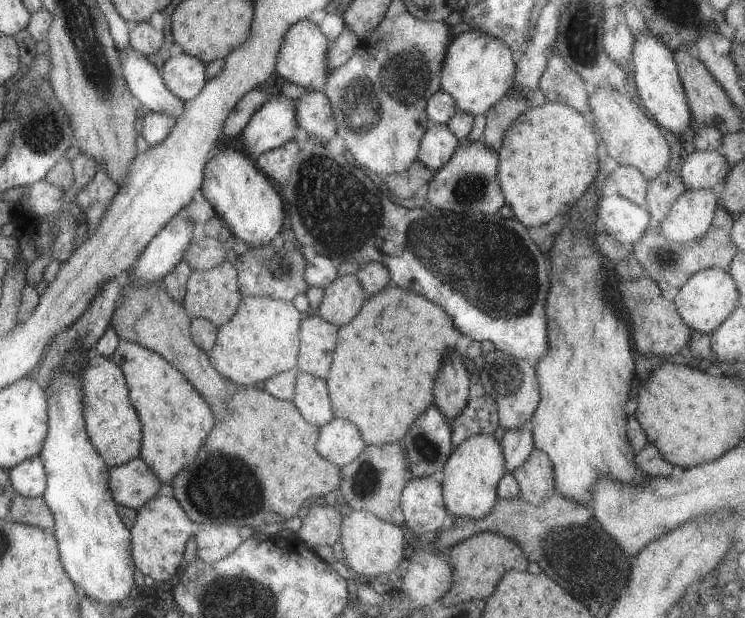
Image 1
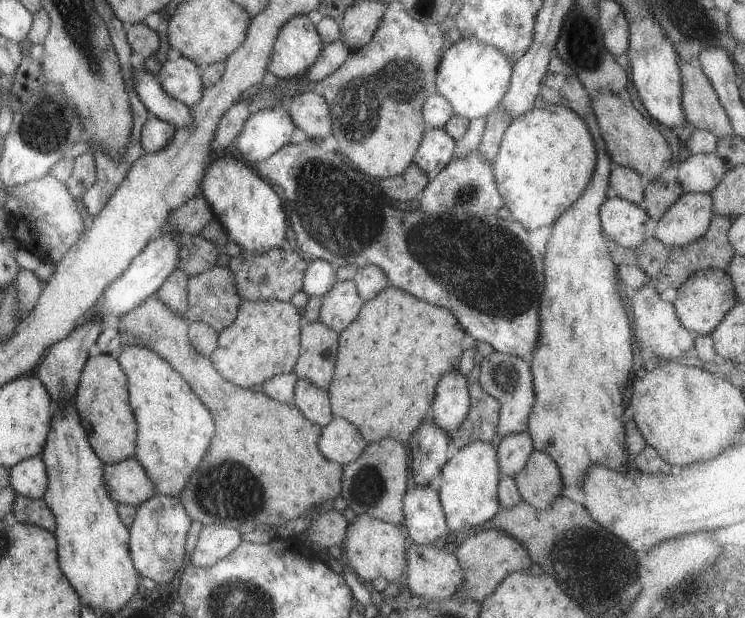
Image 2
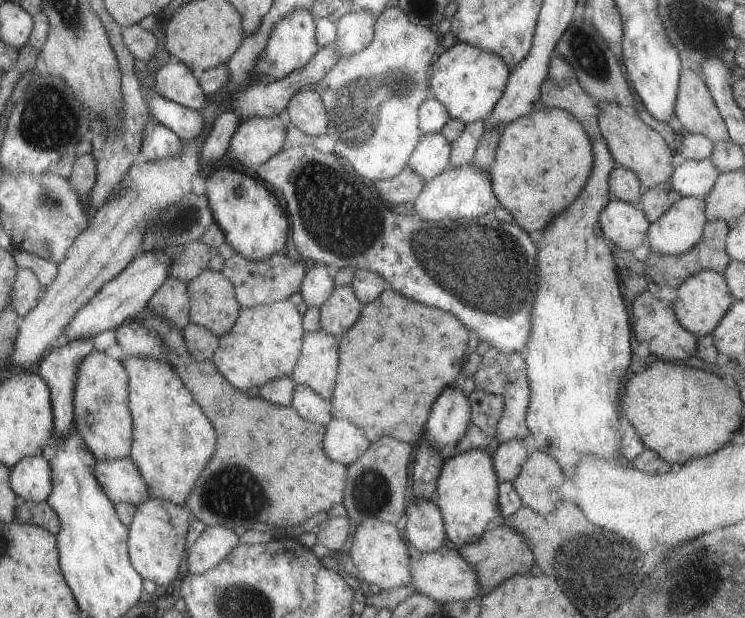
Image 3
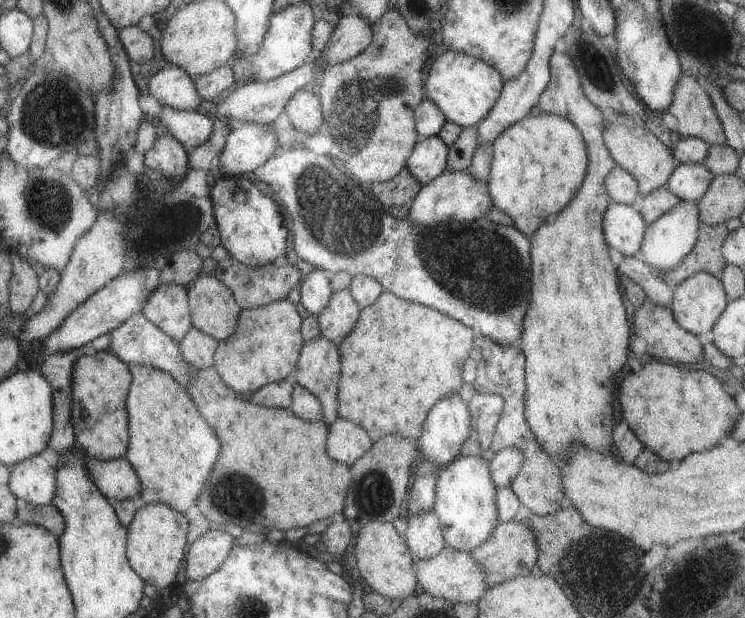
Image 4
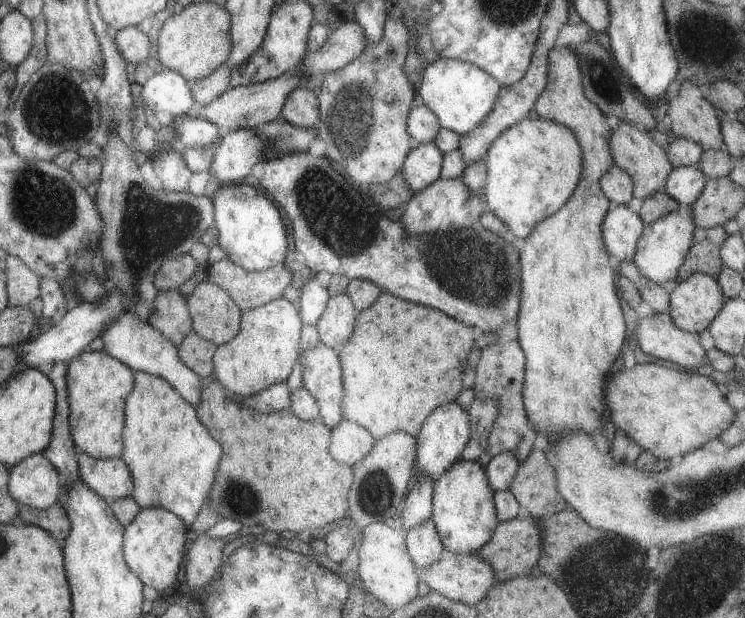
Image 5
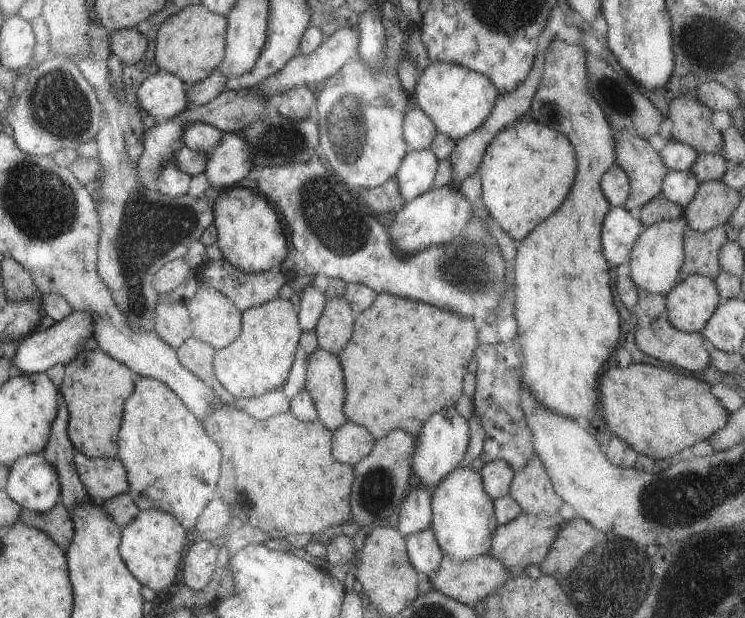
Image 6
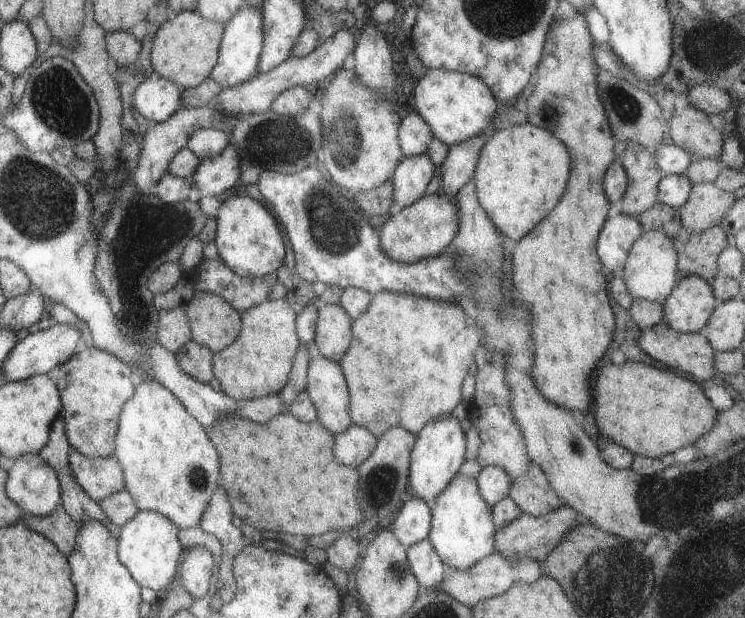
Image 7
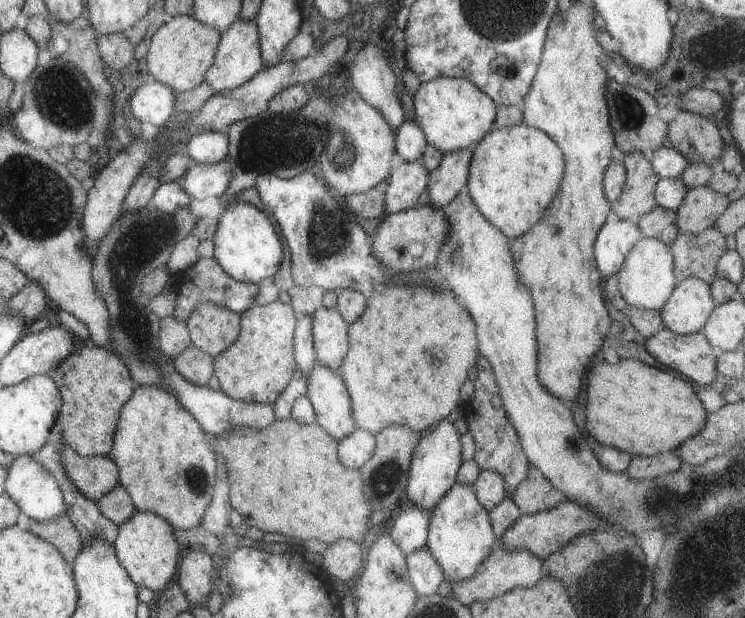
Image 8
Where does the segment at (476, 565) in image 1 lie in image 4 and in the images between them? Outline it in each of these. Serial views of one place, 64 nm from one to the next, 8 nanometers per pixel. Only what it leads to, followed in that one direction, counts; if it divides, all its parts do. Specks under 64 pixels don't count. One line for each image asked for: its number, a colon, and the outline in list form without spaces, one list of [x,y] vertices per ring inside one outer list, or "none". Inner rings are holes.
2: [[[501,530],[473,532],[469,538],[453,544],[453,552],[455,552],[459,564],[463,566],[465,576],[467,576],[465,590],[461,594],[457,594],[455,598],[475,600],[475,602],[481,602],[483,598],[487,598],[503,582],[503,578],[507,578],[509,574],[513,574],[513,572],[527,574],[529,566],[533,564],[531,556],[525,552],[525,546],[517,538],[513,538]]]
3: [[[505,524],[491,526],[477,542],[461,546],[459,552],[477,570],[481,594],[489,594],[493,588],[497,588],[501,582],[505,582],[507,578],[511,578],[515,574],[529,572],[529,568],[535,564],[531,546],[529,546],[527,538],[523,536],[523,532],[519,532],[519,530],[511,528],[511,526],[505,526]]]
4: [[[515,520],[499,522],[491,530],[487,542],[483,542],[483,546],[477,546],[469,554],[487,572],[487,582],[489,582],[489,588],[491,588],[491,586],[497,586],[501,582],[511,580],[519,574],[529,574],[531,568],[537,564],[537,542],[535,542],[533,530],[525,522],[515,522]]]

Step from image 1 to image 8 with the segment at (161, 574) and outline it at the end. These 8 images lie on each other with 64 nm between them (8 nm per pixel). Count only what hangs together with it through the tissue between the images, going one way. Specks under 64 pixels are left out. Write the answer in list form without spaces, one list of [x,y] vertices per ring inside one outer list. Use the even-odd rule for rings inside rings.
[[[135,512],[135,516],[131,516],[119,526],[117,538],[111,546],[115,550],[119,566],[127,572],[135,586],[149,588],[155,596],[159,596],[167,586],[171,586],[171,580],[179,568],[181,548],[179,542],[175,542],[173,538],[173,528],[163,518],[157,518],[149,512]]]

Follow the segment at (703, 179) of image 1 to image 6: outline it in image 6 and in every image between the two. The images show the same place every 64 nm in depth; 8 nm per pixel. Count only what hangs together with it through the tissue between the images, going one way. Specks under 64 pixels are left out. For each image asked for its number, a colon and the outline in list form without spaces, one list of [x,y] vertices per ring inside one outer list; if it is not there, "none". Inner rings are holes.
2: [[[715,154],[689,156],[675,166],[675,182],[683,194],[709,194],[727,172]]]
3: [[[709,158],[699,160],[699,162],[687,160],[671,172],[669,186],[681,198],[699,198],[699,200],[703,200],[703,196],[711,190],[711,186],[715,184],[719,174],[721,172],[717,172],[713,168]]]
4: [[[679,164],[667,178],[665,188],[681,202],[695,202],[705,194],[715,176],[703,164]]]
5: [[[697,166],[675,168],[665,178],[665,184],[661,190],[669,198],[673,198],[679,204],[679,208],[685,208],[685,206],[691,206],[699,198],[699,194],[705,188],[705,182],[707,178],[703,178],[701,172],[697,172]]]
6: [[[685,170],[685,172],[667,172],[663,182],[661,182],[661,198],[665,198],[665,202],[675,204],[685,208],[691,198],[695,198],[695,190],[697,190],[699,182],[697,178]]]

